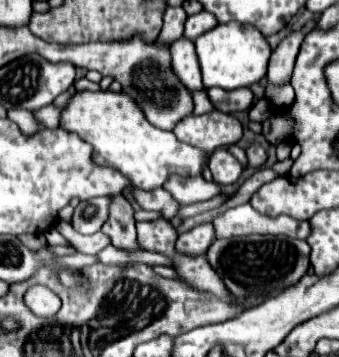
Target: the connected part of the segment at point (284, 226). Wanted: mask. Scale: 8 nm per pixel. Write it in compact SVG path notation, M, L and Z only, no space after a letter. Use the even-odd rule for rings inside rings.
M240 204L212 220L216 236L248 236L248 234L284 234L288 238L306 240L310 222L300 222L290 216L268 218L256 212L250 204Z

